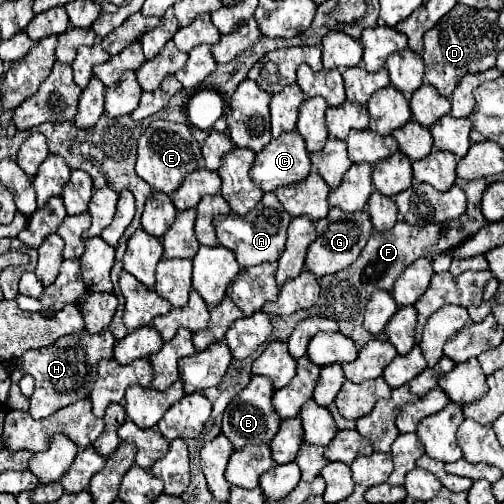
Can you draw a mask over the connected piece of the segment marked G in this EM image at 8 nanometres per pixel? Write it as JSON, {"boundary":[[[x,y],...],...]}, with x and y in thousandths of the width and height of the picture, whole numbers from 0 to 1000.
{"boundary":[[[657,413],[649,433],[629,440],[629,476],[613,488],[605,532],[625,548],[649,548],[692,532],[724,492],[736,460],[740,460],[736,429],[724,417],[681,421],[673,413]]]}

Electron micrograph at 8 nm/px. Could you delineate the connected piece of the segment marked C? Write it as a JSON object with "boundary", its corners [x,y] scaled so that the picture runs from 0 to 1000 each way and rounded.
{"boundary":[[[562,262],[506,310],[498,353],[522,381],[538,381],[609,353],[613,333],[613,306],[593,262]]]}

